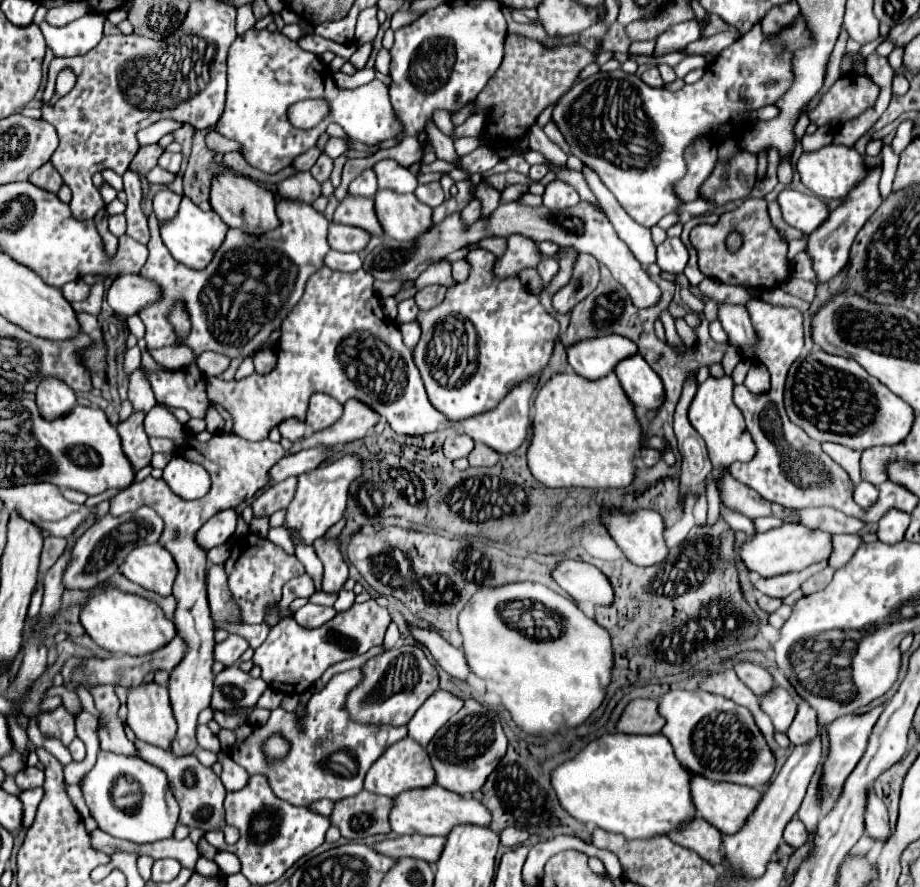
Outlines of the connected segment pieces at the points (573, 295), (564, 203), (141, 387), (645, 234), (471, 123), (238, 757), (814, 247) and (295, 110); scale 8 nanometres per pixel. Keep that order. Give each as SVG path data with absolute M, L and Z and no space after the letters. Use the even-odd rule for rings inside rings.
M579 254L577 264L573 264L573 276L561 292L555 292L553 306L565 314L585 296L589 296L599 284L599 262L589 254Z
M555 180L547 186L547 190L543 194L543 204L551 210L569 208L569 206L579 204L579 194L571 184L567 184L563 180Z
M135 370L129 380L129 402L133 404L133 412L145 412L145 414L157 404L151 386L141 370Z
M585 166L583 170L585 180L589 182L591 190L595 192L601 208L607 212L609 222L613 224L617 236L629 246L633 256L643 264L649 266L657 260L655 256L655 244L651 240L651 232L639 224L633 224L633 220L625 214L625 210L619 206L619 202L613 198L613 194L605 188L605 184L597 178L597 174Z
M483 114L469 116L461 126L457 126L457 128L453 130L451 140L457 140L457 138L461 138L461 136L477 136L477 134L483 130L483 122L485 122Z
M353 668L341 674L335 674L327 686L315 692L307 704L305 730L297 730L295 716L283 708L275 708L265 726L243 724L235 730L237 740L231 748L231 758L243 766L251 776L261 774L267 778L269 786L281 800L291 802L293 806L309 806L315 800L343 800L345 796L355 796L363 790L363 778L373 762L397 740L407 736L407 726L383 726L383 724L361 724L355 722L347 712L349 692L363 680L361 668ZM281 728L285 740L289 740L291 750L285 754L285 760L269 764L263 752L263 744Z
M867 166L865 180L861 180L861 184L857 184L857 188L853 188L853 192L849 192L847 200L843 200L831 212L831 216L825 220L825 224L821 224L821 228L817 228L817 232L813 232L809 236L807 250L811 254L811 260L813 260L813 266L815 266L815 272L817 272L817 282L829 282L847 264L849 248L851 248L859 228L869 220L869 216L881 204L879 178L881 178L881 166L877 166L877 168L869 168Z
M301 100L289 108L289 120L297 128L313 128L327 114L329 105L326 100Z

